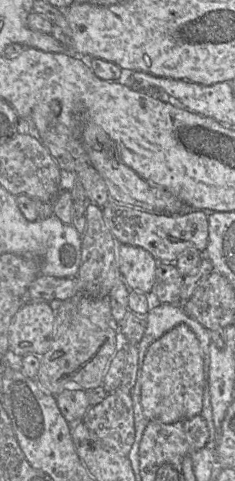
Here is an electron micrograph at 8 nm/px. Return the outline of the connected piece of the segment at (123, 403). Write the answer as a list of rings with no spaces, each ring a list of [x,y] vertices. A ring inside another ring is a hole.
[[[116,389],[95,406],[90,406],[83,419],[86,427],[106,446],[127,456],[135,439],[131,394]]]

